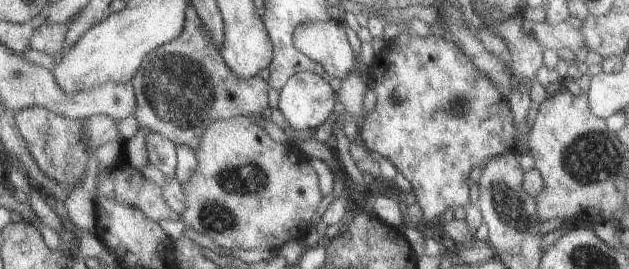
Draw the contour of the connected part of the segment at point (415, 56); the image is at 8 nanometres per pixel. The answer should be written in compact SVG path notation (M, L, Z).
M400 30L399 36L394 41L390 41L380 50L379 54L373 54L371 56L371 62L367 70L368 79L366 84L373 88L375 91L375 108L364 114L361 122L353 130L356 136L356 140L366 150L366 152L376 152L380 157L387 159L397 173L403 175L403 177L410 184L410 191L415 196L415 203L421 209L421 222L416 227L417 232L421 236L429 235L436 219L441 216L446 208L455 209L456 207L465 208L471 204L468 196L469 192L469 180L468 175L472 167L482 169L487 163L489 158L495 158L495 156L501 156L505 152L513 152L516 147L516 132L511 122L511 114L509 104L505 97L502 97L498 91L495 90L493 84L487 80L484 76L481 76L480 72L475 69L471 62L467 59L467 56L459 50L458 46L452 41L447 42L443 39L439 33L434 35L428 35L425 37L411 36L411 34L405 34Z

